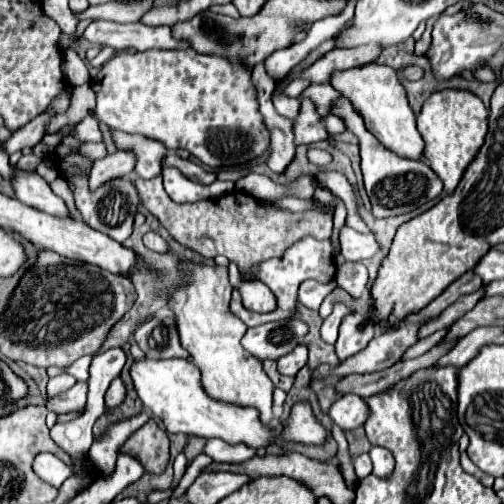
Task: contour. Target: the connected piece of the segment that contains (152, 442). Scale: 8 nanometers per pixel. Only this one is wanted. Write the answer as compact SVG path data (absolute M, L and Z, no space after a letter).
M150 418L144 424L144 472L160 476L170 462L168 434Z

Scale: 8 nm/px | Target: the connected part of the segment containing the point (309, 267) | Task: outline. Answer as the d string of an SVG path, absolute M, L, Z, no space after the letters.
M302 238L298 240L296 244L292 244L282 260L276 258L276 260L266 260L258 266L252 268L256 278L262 280L278 298L278 308L274 312L268 312L268 314L260 314L260 312L252 312L252 310L246 310L242 300L240 300L240 292L234 290L232 292L232 302L230 302L230 310L246 324L246 326L260 326L260 324L266 324L270 320L282 320L282 318L290 318L292 312L294 312L294 302L296 302L296 292L298 292L298 286L306 280L306 278L314 278L314 280L320 280L320 282L330 282L332 276L334 276L334 260L332 260L332 244L330 240L314 240L314 238Z

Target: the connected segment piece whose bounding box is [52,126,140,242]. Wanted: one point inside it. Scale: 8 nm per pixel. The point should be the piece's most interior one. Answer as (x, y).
(111, 208)

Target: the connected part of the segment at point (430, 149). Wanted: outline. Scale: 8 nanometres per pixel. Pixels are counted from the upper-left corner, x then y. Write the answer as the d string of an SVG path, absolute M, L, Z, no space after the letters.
M468 90L434 92L424 102L424 106L418 114L418 132L426 142L424 156L428 160L428 166L444 182L446 194L450 194L458 186L466 166L472 162L474 154L482 146L486 130L488 130L486 118L488 118L486 106L482 104L482 100L476 94L472 94Z

